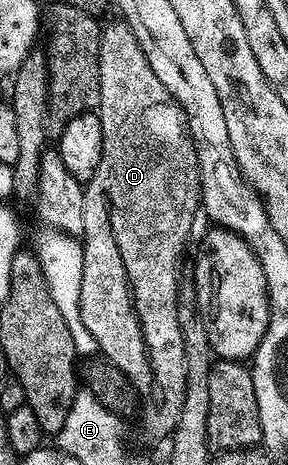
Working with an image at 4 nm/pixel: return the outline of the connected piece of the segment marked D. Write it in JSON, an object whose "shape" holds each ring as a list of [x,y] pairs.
{"shape":[[[125,21],[106,23],[102,28],[102,44],[100,45],[100,101],[96,114],[100,117],[100,125],[104,129],[104,145],[100,165],[96,165],[96,173],[90,182],[85,184],[83,231],[80,236],[84,253],[84,277],[80,281],[80,317],[92,337],[96,337],[96,345],[103,356],[112,361],[132,381],[138,391],[140,410],[138,418],[142,421],[142,431],[150,439],[165,440],[172,435],[176,421],[180,417],[180,405],[184,405],[184,389],[186,388],[186,358],[184,357],[184,337],[180,337],[180,321],[176,317],[176,297],[178,296],[178,261],[182,257],[182,249],[186,238],[194,227],[194,214],[199,214],[202,202],[202,182],[198,172],[198,149],[190,135],[190,127],[186,124],[186,114],[182,106],[164,89],[160,77],[152,73],[152,65],[148,65],[148,57],[140,49],[136,37]]]}

